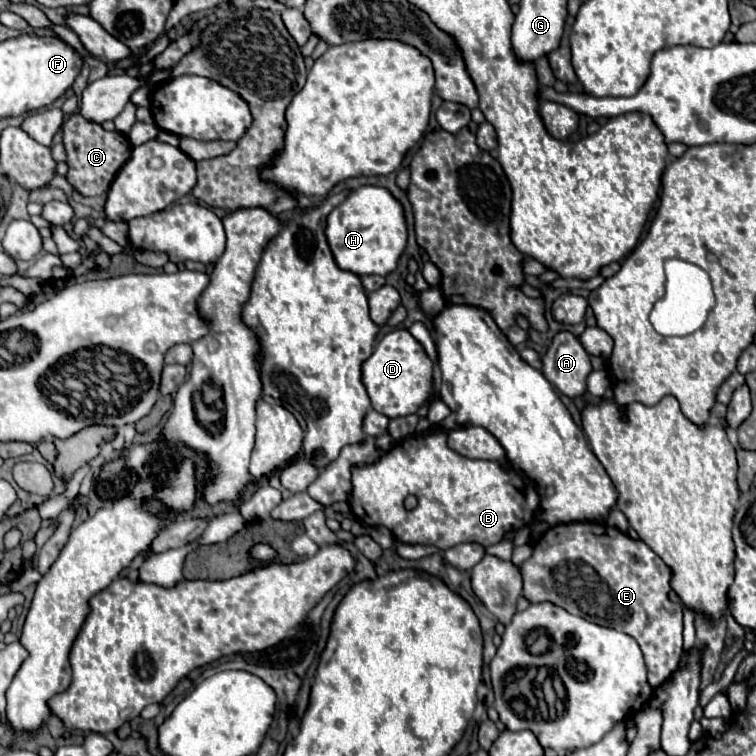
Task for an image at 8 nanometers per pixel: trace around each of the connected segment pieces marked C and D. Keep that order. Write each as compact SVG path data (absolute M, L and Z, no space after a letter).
M71 115L63 125L63 147L67 153L67 181L83 195L103 195L123 163L131 157L131 141L119 131L105 131L99 123L87 121L81 115Z
M395 329L381 339L373 355L363 363L363 383L375 411L387 417L411 415L425 403L431 393L433 363L423 351L421 343L415 341L409 331Z

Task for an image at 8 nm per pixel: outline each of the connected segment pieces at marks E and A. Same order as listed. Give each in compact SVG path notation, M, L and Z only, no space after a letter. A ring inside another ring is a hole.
M569 523L555 525L543 533L535 543L533 555L519 567L523 575L523 595L531 603L551 601L571 615L579 615L591 623L611 627L633 637L643 655L649 671L649 685L657 689L669 675L677 669L679 657L683 653L683 607L669 599L671 589L671 567L653 553L641 539L631 539L619 529L607 523Z
M559 331L543 357L543 375L567 397L585 391L585 377L591 373L591 361L579 339L571 331Z

